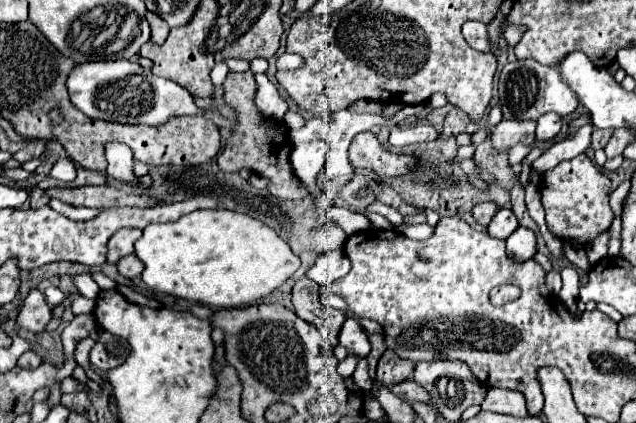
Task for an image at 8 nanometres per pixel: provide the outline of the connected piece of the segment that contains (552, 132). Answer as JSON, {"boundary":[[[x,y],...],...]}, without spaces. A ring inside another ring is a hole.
{"boundary":[[[545,113],[537,119],[537,141],[549,141],[561,131],[561,117],[557,113]]]}

